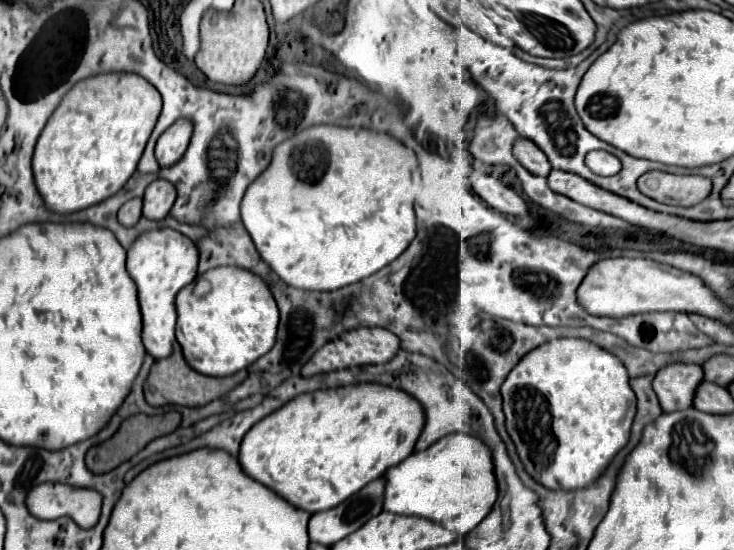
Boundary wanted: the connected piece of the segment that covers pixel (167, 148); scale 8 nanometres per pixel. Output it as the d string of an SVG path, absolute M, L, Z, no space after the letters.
M177 120L173 122L157 140L155 156L161 166L173 166L183 154L185 148L189 146L193 132L193 122L191 120Z

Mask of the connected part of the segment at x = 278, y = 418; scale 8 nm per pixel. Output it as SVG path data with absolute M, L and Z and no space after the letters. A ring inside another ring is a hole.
M349 384L345 388L315 390L295 396L279 410L259 420L241 442L239 462L251 478L275 490L293 506L315 514L341 504L365 484L383 476L391 466L405 460L413 452L423 426L423 406L399 388L383 384Z

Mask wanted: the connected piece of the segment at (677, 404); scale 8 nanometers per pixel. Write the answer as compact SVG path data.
M667 364L653 378L653 390L659 398L663 412L685 410L693 406L695 388L703 380L703 370L697 364Z

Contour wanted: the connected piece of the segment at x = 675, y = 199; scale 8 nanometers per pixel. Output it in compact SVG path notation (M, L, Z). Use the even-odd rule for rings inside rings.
M645 172L637 180L639 190L659 202L677 204L677 206L691 206L699 204L709 194L709 178L703 176L679 176L667 172Z

